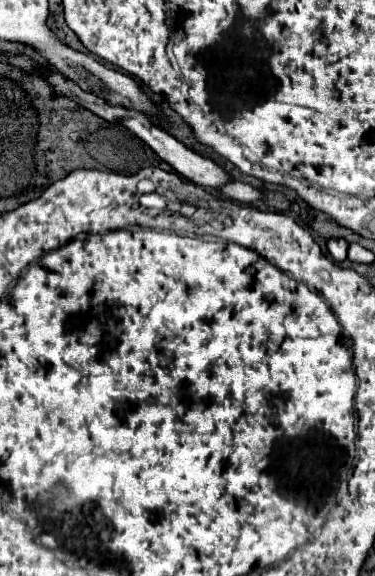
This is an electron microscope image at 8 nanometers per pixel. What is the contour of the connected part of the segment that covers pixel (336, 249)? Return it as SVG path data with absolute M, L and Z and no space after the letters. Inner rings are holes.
M332 238L332 240L328 240L328 252L330 252L330 256L334 258L334 260L338 260L338 262L342 262L342 260L346 260L346 250L348 250L348 242L346 240L342 240L342 238Z

